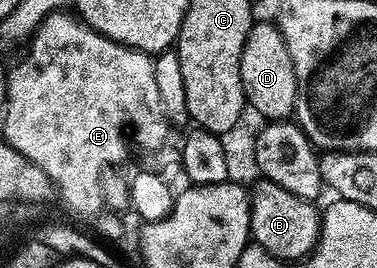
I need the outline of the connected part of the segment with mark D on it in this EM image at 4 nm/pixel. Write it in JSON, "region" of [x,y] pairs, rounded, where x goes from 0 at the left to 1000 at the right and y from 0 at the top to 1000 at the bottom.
{"region":[[[679,86],[655,131],[650,187],[639,201],[639,306],[653,384],[690,414],[711,451],[759,448],[780,422],[788,351],[782,265],[756,142],[727,86]]]}

